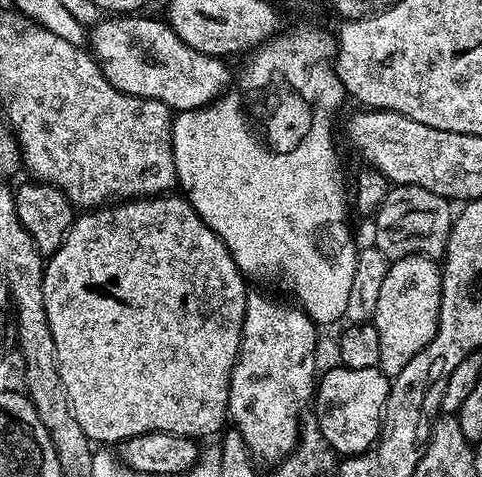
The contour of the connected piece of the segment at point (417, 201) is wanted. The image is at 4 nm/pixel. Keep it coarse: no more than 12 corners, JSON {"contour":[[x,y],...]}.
{"contour":[[395,185],[373,218],[373,248],[391,262],[438,259],[451,202]]}

